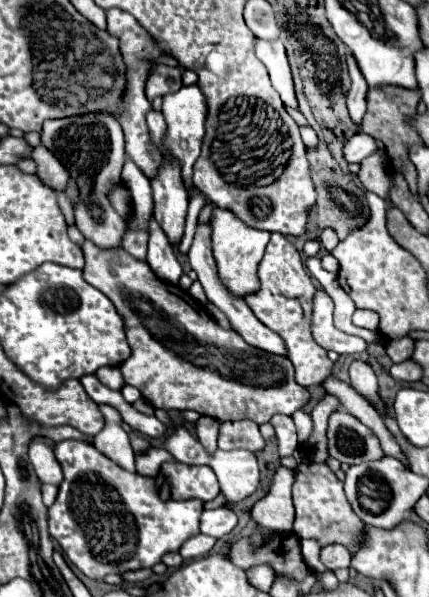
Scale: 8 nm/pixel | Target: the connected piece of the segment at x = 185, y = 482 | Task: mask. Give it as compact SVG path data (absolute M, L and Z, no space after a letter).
M58 442L54 454L62 466L64 480L56 502L48 508L48 530L68 560L94 580L102 580L108 574L152 568L164 554L178 552L188 538L200 532L204 502L214 500L220 492L216 474L208 466L166 462L164 476L170 480L172 498L190 500L162 500L154 478L126 472L88 442Z

